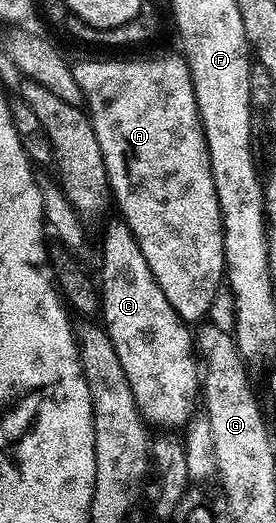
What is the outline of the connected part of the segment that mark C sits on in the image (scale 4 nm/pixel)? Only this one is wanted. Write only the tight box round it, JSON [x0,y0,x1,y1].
[98,222,202,430]

